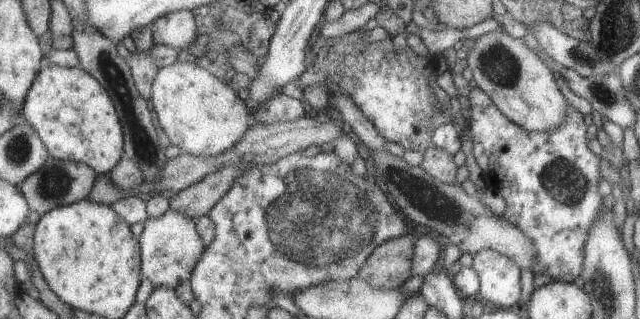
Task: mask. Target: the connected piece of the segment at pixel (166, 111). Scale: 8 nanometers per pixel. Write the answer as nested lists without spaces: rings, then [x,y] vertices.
[[[194,63],[162,67],[154,79],[152,105],[171,144],[191,155],[220,155],[233,149],[257,120],[234,87]]]

